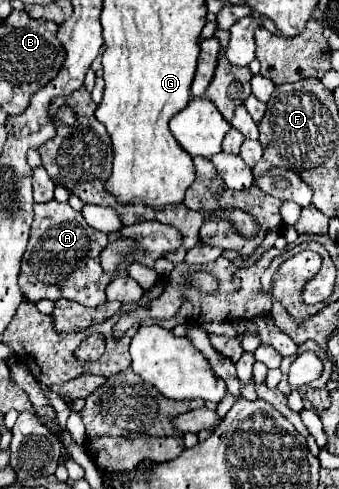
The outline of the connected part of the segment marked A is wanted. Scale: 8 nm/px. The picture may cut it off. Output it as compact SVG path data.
M47 201L35 203L35 221L23 265L19 273L19 287L31 303L41 299L71 299L87 307L99 307L105 299L105 287L113 281L113 275L103 273L99 265L99 251L115 239L113 233L101 233L85 223L83 215L69 203Z

